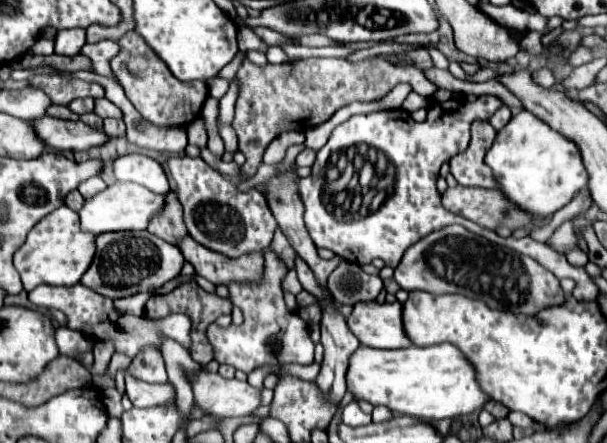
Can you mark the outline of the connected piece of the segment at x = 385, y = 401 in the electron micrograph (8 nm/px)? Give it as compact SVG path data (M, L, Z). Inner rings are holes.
M438 344L438 346L428 346L428 348L410 346L410 350L374 350L374 348L360 346L350 358L346 380L356 400L364 398L374 406L382 404L394 412L416 416L428 422L472 414L484 408L484 404L490 400L490 396L478 384L478 376L472 362L454 344Z

